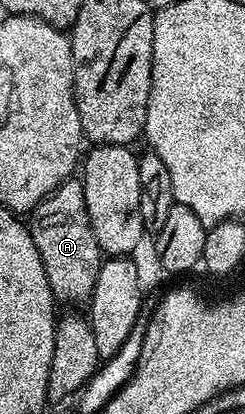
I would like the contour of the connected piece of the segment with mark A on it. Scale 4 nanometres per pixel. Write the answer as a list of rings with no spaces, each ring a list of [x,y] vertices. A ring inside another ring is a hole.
[[[72,177],[52,195],[46,195],[30,212],[29,230],[33,245],[37,245],[37,253],[41,253],[41,265],[45,265],[45,277],[49,277],[56,300],[60,304],[90,304],[91,294],[97,285],[97,273],[105,256],[91,228],[82,182]]]

